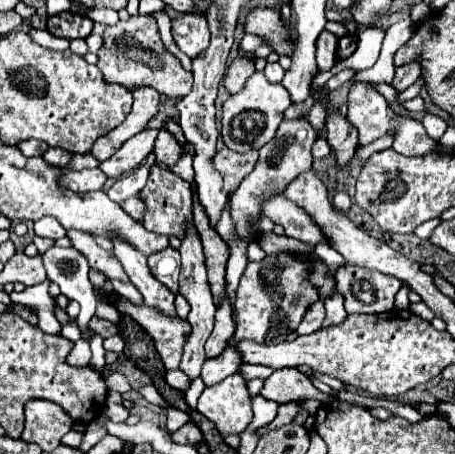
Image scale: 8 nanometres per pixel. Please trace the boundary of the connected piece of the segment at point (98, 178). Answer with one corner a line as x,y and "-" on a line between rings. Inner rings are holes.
67,166
61,168
61,176
57,180
59,186
65,186
73,192
91,192
101,190
105,184
105,174
99,168
93,170
69,170

